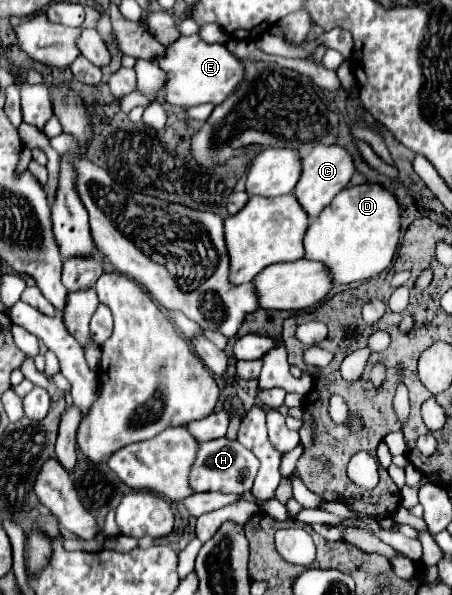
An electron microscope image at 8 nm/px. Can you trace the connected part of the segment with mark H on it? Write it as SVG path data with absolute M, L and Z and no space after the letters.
M216 438L202 442L196 452L196 462L192 464L188 482L194 492L222 492L222 494L242 494L252 490L252 482L258 472L258 458L246 450L238 440Z

